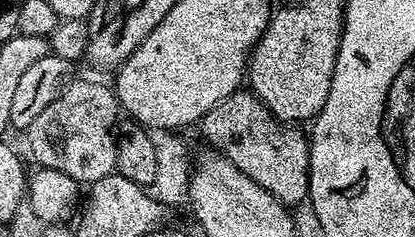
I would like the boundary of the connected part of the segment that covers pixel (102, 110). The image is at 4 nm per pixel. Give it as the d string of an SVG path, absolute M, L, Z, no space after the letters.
M73 79L72 83L30 122L26 130L28 148L41 168L62 171L80 186L90 186L98 178L116 172L116 134L118 101L111 87L96 80Z

